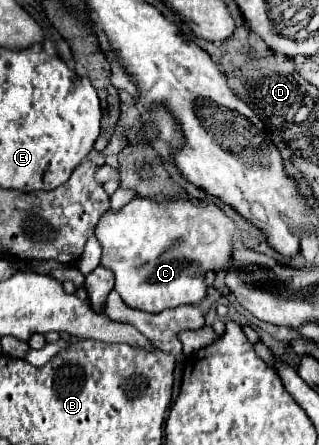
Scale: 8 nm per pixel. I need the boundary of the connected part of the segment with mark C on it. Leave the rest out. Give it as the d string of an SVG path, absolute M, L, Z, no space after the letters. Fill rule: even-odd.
M135 197L121 211L107 211L95 227L97 239L103 245L101 267L115 275L115 291L121 295L123 303L147 313L161 313L177 305L197 305L207 295L205 273L215 269L229 269L231 253L235 243L251 239L249 231L239 229L223 209L209 201L193 203L189 199L159 201L157 197Z

